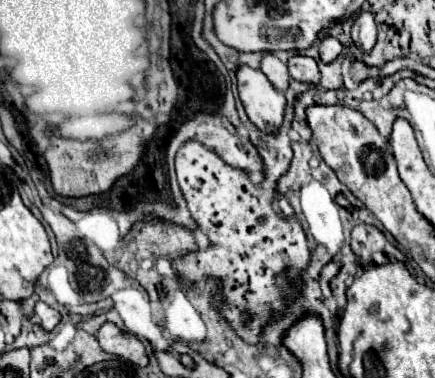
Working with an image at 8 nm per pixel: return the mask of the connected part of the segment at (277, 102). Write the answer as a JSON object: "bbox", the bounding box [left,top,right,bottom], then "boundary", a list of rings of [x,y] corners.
{"bbox":[236,65,286,133],"boundary":[[[240,65],[236,69],[238,95],[248,119],[262,131],[274,133],[284,117],[286,99],[260,69]]]}

